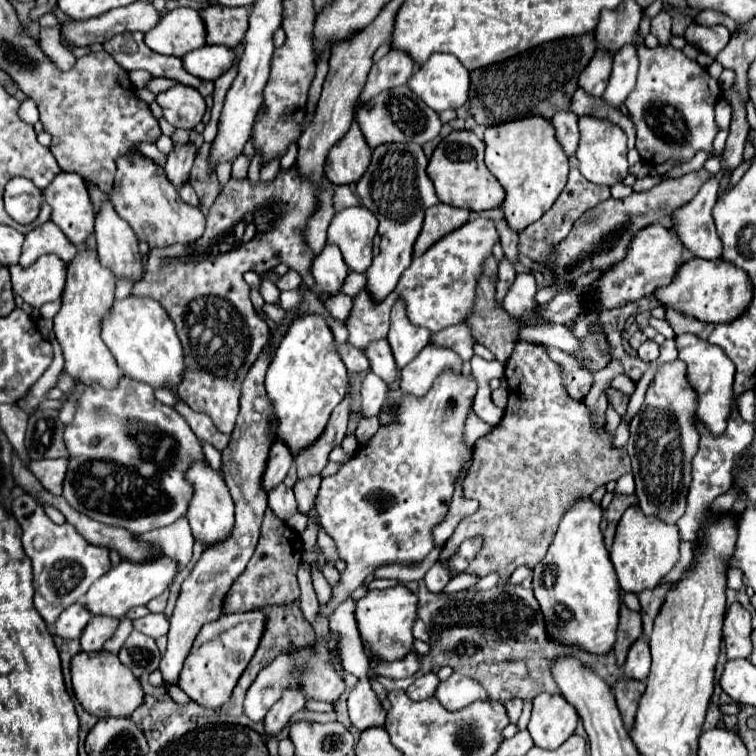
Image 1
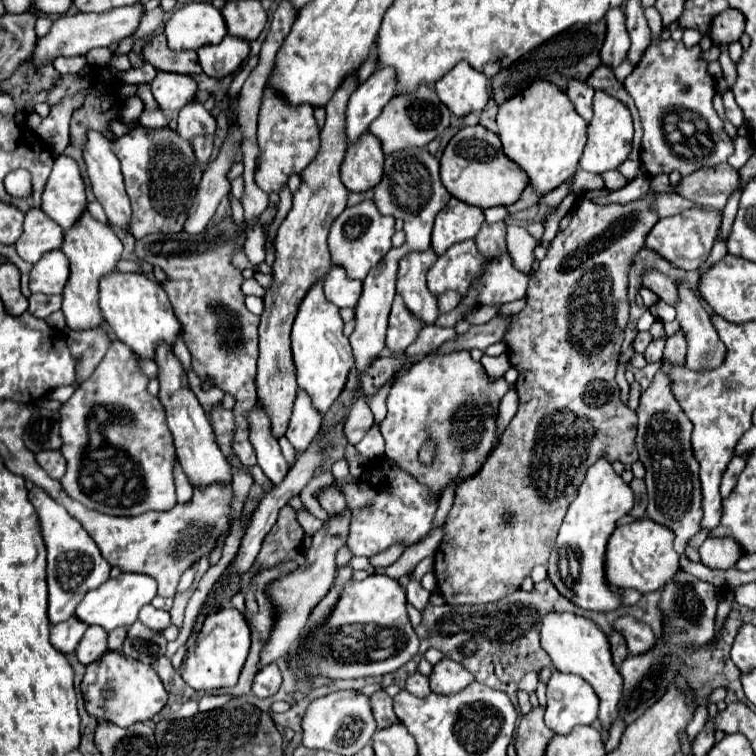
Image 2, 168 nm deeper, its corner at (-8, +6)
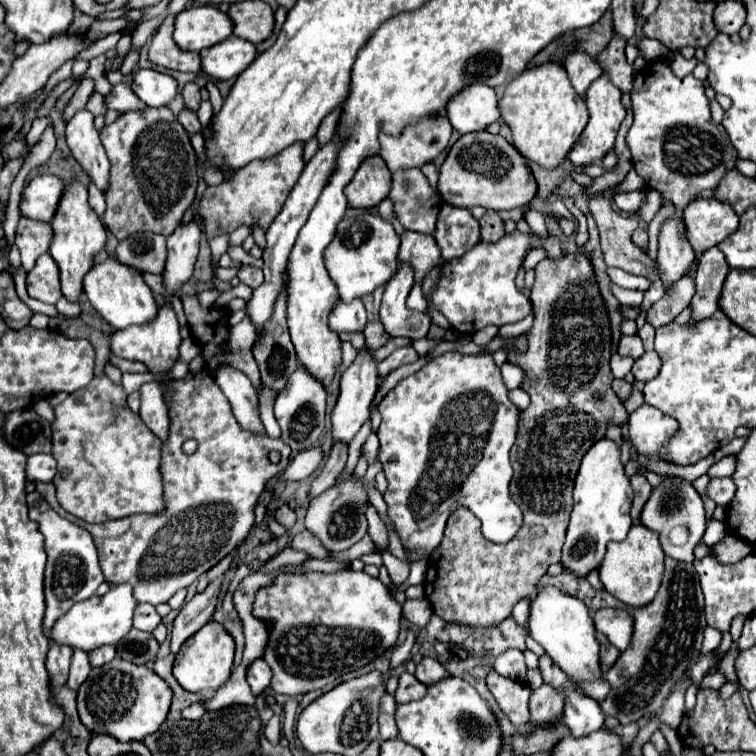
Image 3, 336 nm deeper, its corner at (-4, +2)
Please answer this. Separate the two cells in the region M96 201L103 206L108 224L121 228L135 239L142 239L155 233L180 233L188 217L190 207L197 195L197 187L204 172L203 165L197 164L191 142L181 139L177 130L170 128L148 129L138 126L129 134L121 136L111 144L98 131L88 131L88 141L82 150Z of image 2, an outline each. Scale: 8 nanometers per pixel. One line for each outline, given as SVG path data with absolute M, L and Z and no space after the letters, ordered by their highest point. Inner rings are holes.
M138 126L112 144L120 161L127 196L131 202L132 221L129 234L142 239L155 233L180 233L197 195L197 187L204 172L197 164L191 142L181 139L177 130L148 129Z
M88 131L88 141L86 147L82 150L83 160L87 166L87 175L90 179L93 194L96 201L103 206L105 210L108 224L113 224L121 228L125 233L129 233L132 221L131 202L127 196L124 177L121 173L120 161L113 153L112 144L107 141L105 136L98 131Z

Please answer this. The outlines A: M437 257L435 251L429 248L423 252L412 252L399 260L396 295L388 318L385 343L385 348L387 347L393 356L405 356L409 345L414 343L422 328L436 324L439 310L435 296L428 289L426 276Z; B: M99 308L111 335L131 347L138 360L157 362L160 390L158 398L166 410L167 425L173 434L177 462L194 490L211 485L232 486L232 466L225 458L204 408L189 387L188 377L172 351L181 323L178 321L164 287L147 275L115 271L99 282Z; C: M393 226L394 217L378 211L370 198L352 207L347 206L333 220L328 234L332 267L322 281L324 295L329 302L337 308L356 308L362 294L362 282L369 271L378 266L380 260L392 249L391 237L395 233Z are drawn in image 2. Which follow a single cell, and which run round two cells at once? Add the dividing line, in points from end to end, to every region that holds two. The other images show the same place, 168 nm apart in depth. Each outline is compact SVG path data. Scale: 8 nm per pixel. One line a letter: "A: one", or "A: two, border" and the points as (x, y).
A: two, border (396, 294), (401, 297), (404, 306), (418, 319), (423, 327)
B: two, border (171, 348), (163, 343), (155, 352), (155, 360)
C: two, border (332, 264), (341, 265), (349, 277), (362, 281)

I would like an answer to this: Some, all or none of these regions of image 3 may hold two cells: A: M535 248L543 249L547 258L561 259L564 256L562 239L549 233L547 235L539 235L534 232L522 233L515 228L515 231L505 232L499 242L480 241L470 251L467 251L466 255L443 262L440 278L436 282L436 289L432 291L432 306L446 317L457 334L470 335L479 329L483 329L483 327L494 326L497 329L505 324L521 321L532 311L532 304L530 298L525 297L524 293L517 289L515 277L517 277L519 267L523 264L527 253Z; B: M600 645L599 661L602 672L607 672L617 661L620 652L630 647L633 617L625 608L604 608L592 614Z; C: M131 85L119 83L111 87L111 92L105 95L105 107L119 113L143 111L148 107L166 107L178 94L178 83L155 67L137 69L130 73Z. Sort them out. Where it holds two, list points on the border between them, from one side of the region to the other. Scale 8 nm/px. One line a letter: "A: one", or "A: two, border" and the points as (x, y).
A: one
B: two, border (596, 632), (599, 631), (619, 652)
C: two, border (130, 85), (130, 88), (148, 105)

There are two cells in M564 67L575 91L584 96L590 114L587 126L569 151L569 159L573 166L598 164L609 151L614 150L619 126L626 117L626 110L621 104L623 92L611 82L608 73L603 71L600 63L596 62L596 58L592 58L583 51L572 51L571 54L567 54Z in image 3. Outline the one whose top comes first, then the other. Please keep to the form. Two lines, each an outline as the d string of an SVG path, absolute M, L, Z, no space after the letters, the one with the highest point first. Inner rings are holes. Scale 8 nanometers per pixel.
M572 51L571 54L567 54L564 67L571 80L571 85L581 96L585 96L591 83L604 73L600 63L596 62L596 58L592 58L583 51Z
M604 72L595 82L591 83L585 93L584 99L589 110L589 120L587 126L581 132L579 139L575 142L571 151L569 151L569 159L573 166L590 166L594 163L598 164L609 151L614 150L614 145L619 131L619 126L626 117L626 110L622 103L622 93L611 79L608 73Z

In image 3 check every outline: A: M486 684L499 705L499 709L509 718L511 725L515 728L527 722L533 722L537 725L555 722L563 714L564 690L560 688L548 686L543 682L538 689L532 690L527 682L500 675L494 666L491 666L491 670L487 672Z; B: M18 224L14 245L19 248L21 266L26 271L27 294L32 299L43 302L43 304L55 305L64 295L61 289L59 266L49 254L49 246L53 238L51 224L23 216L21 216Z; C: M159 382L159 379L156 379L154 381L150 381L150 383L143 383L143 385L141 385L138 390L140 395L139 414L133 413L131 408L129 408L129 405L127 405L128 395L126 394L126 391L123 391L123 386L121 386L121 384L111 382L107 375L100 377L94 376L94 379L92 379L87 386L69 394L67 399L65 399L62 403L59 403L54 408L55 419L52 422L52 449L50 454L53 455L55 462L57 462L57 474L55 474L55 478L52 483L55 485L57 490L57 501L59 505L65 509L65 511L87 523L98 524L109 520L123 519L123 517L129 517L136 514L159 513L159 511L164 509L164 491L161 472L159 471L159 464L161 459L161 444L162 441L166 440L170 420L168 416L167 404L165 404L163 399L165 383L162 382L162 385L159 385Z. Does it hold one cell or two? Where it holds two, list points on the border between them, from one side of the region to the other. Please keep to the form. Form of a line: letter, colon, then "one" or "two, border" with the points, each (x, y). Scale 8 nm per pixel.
A: two, border (533, 690), (529, 697), (530, 721)
B: two, border (48, 252), (41, 254), (36, 259), (32, 268), (26, 272)
C: two, border (139, 414), (142, 422), (161, 442)

